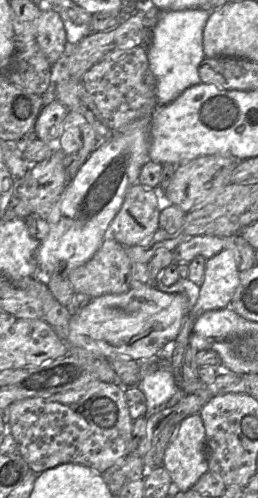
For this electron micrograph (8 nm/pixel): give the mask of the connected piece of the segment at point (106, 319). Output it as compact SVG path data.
M134 283L120 294L104 294L93 298L69 320L68 343L107 359L111 357L143 360L158 354L180 332L189 302L182 293L165 293L155 285Z

